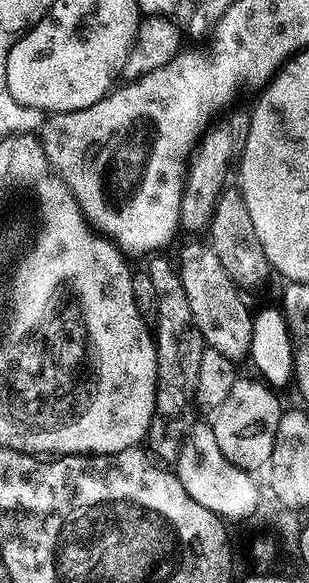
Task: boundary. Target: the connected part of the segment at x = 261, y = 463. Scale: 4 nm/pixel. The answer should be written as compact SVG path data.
M246 375L239 376L238 381L232 383L232 392L225 397L224 403L212 413L212 428L216 435L214 445L224 451L226 461L247 471L265 470L269 466L272 447L276 443L276 427L280 427L284 412L284 405L278 402L279 394L267 382L266 385Z

